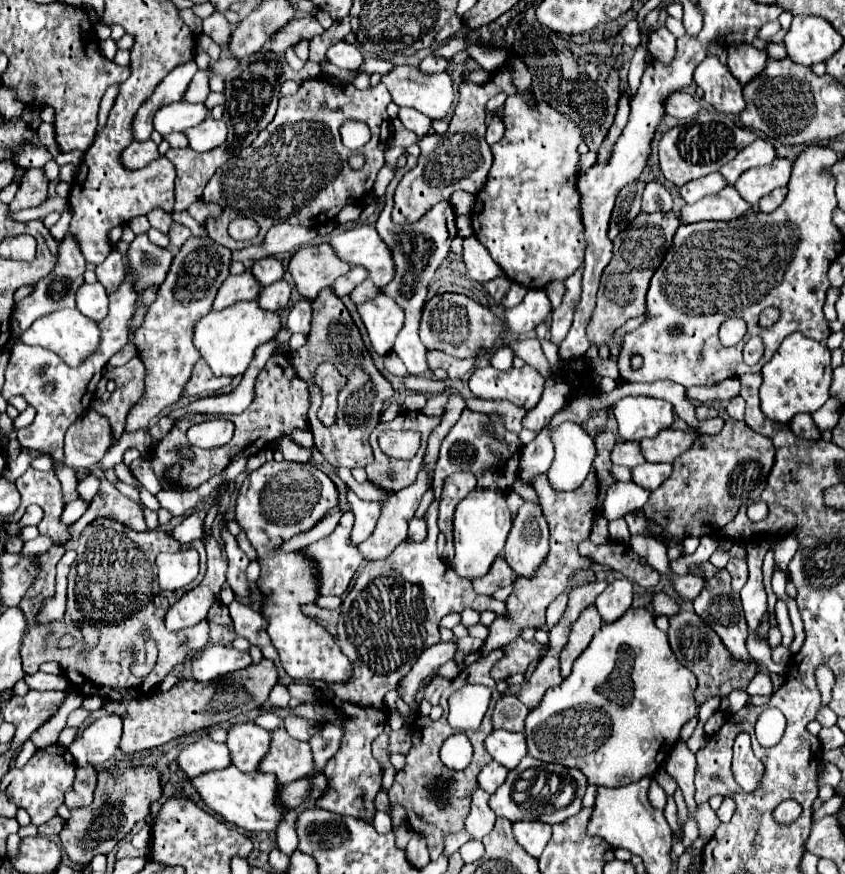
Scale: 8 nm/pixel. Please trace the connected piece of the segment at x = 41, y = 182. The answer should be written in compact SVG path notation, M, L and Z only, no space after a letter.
M29 169L25 171L23 183L19 185L19 190L9 205L11 211L19 209L29 209L29 207L39 207L47 199L47 177L43 175L43 169Z

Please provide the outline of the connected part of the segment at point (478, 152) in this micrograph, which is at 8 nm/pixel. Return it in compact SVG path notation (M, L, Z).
M503 63L497 71L491 73L491 79L483 87L461 87L459 89L459 103L453 111L451 125L443 135L425 135L419 139L421 155L415 169L405 173L397 191L395 191L395 207L393 207L393 221L399 225L415 223L425 215L435 203L447 201L451 193L463 189L469 193L479 193L487 181L487 173L493 163L491 147L485 141L485 103L504 91L507 96L515 93L511 83L509 63Z

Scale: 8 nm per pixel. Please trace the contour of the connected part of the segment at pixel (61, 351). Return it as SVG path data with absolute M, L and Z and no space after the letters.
M61 309L61 311L55 311L51 315L37 319L21 335L21 341L25 345L41 345L57 353L65 363L69 363L69 367L79 367L83 359L87 359L89 355L93 355L93 351L97 351L97 343L101 343L101 331L93 319L81 315L77 309Z

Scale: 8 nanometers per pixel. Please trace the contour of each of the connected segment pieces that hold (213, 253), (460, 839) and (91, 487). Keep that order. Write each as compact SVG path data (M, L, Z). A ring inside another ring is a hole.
M191 237L175 255L173 265L161 285L157 299L149 307L141 327L135 331L135 345L143 353L143 363L147 367L145 397L129 411L125 431L135 431L147 427L149 421L159 415L165 407L177 403L185 391L185 383L199 361L199 351L193 345L193 331L201 317L209 315L217 289L229 275L231 249L219 245L213 239Z
M464 829L458 833L445 836L443 854L449 858L454 852L458 851L463 844L470 840L472 840L471 836Z
M89 475L85 481L81 481L81 483L77 485L79 499L85 501L85 503L91 503L93 497L97 495L97 491L99 491L99 483L101 483L101 481L99 481L95 475Z

